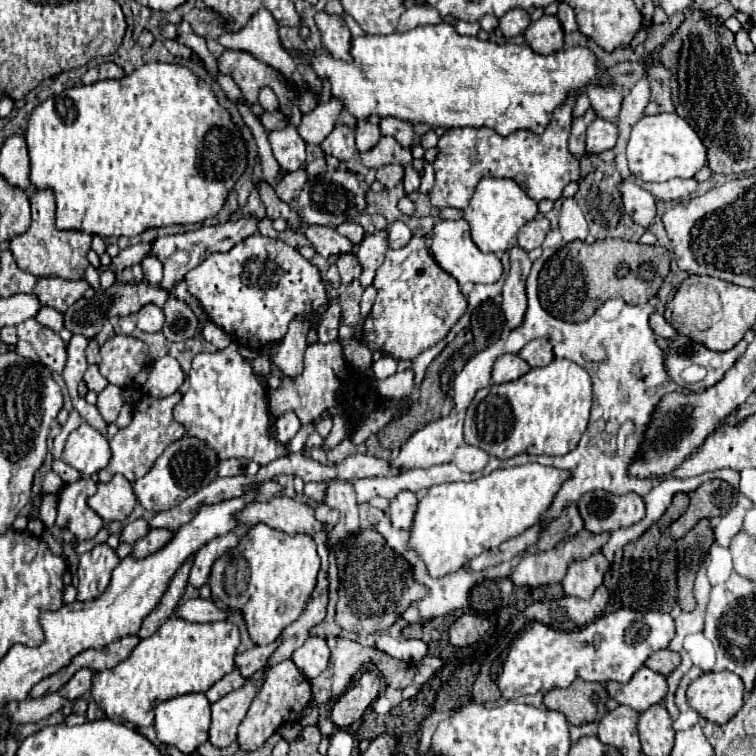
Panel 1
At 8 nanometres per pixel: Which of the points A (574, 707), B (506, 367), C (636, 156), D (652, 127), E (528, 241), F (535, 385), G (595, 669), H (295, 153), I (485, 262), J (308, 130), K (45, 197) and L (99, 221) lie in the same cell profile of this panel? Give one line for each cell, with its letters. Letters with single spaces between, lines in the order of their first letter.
A
B
C D
E
F
G
H
I
J
K
L

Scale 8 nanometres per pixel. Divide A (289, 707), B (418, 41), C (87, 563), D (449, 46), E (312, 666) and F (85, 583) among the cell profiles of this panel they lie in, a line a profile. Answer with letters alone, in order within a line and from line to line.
A
B D
C F
E

